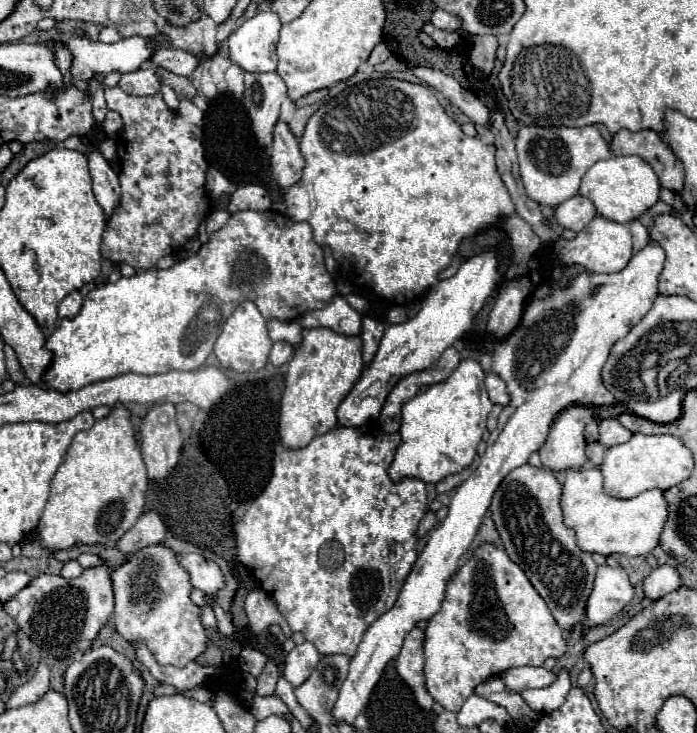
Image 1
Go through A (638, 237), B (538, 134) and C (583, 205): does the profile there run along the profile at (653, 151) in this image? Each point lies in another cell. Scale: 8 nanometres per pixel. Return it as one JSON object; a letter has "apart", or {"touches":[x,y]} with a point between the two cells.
{"A":"apart","B":{"touches":[610,149]},"C":"apart"}

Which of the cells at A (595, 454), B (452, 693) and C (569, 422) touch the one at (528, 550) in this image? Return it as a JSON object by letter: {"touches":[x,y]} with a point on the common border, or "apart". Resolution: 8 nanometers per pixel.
{"A":"apart","B":{"touches":[532,585]},"C":{"touches":[550,469]}}

